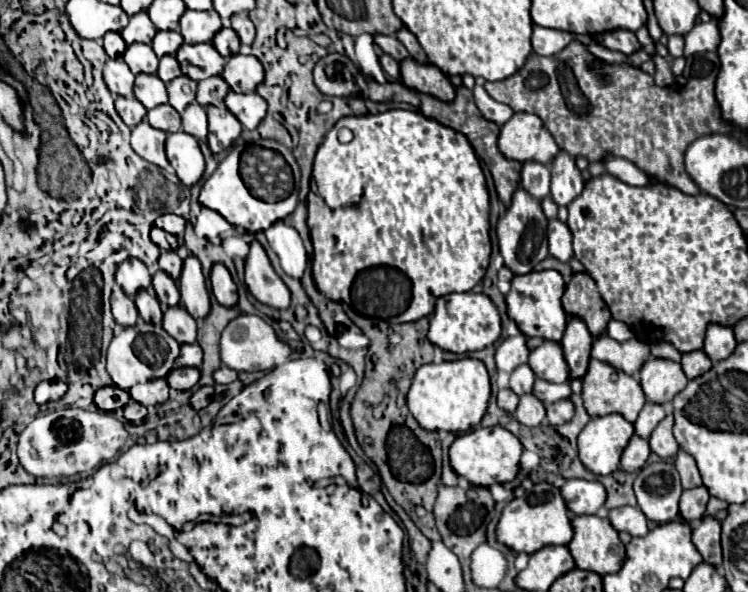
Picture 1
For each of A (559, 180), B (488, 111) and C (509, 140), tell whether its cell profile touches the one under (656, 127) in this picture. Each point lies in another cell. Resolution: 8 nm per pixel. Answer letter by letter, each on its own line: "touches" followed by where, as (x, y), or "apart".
A: touches (568, 152)
B: touches (496, 99)
C: touches (541, 124)

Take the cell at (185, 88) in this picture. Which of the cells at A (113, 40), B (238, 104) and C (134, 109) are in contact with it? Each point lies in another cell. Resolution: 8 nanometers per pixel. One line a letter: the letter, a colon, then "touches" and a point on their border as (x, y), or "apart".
A: apart
B: apart
C: apart

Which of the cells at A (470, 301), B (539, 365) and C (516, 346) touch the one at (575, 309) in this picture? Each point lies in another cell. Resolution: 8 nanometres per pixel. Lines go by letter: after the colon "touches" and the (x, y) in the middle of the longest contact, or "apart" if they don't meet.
A: apart
B: apart
C: apart

